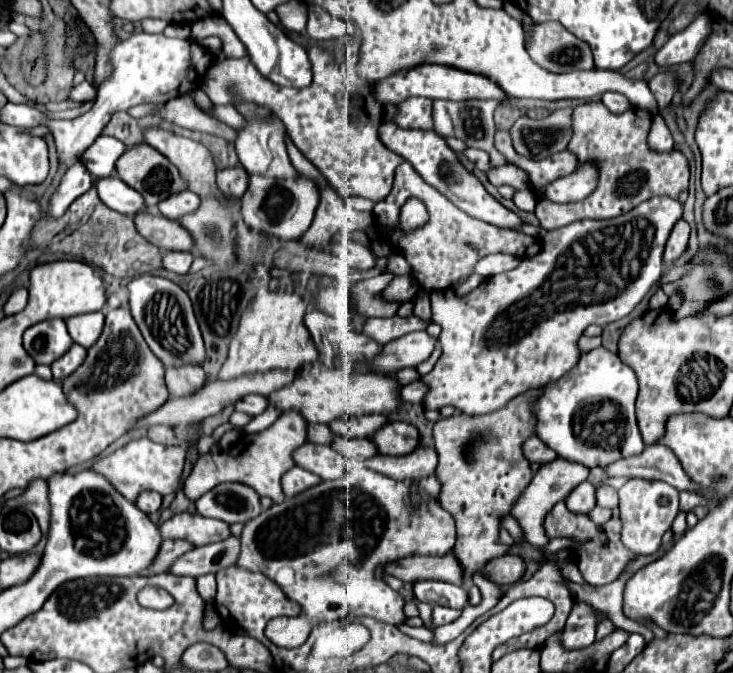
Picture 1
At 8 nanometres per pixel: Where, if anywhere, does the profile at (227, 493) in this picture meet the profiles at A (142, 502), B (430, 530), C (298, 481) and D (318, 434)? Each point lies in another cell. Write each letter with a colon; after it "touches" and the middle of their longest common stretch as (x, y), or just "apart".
A: apart
B: touches (254, 517)
C: apart
D: apart

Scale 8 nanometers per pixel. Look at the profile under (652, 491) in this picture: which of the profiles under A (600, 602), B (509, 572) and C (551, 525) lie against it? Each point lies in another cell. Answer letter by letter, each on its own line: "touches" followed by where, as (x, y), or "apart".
A: touches (649, 554)
B: apart
C: touches (621, 540)

